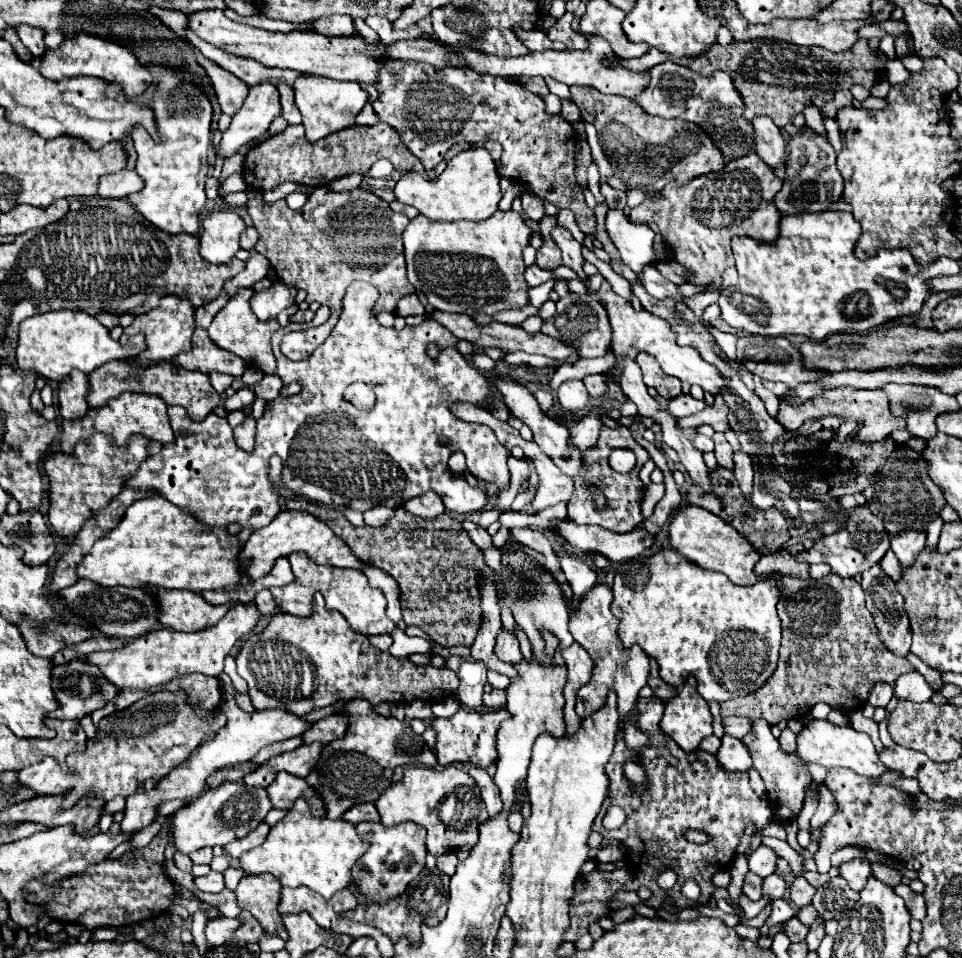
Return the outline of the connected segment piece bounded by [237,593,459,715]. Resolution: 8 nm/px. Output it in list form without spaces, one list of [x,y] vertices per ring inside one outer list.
[[[315,593],[313,611],[309,617],[277,613],[271,617],[269,625],[259,635],[251,633],[237,655],[237,673],[247,681],[249,697],[255,709],[275,707],[275,709],[289,709],[299,715],[349,699],[367,699],[373,705],[379,705],[381,701],[397,705],[407,705],[413,701],[431,703],[441,695],[455,693],[459,687],[457,675],[447,667],[433,669],[413,665],[409,659],[397,659],[389,651],[375,649],[365,635],[363,637],[357,635],[357,631],[353,631],[349,623],[345,623],[345,617],[339,611],[325,609],[321,593]]]

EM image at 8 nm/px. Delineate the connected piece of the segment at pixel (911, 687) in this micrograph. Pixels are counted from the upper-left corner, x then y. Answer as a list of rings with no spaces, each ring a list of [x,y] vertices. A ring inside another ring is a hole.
[[[911,671],[911,673],[897,677],[895,695],[899,699],[907,699],[911,703],[923,703],[923,701],[931,699],[933,689],[925,683],[925,679],[917,671]]]

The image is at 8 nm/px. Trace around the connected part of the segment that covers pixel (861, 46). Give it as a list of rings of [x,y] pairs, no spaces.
[[[755,39],[747,43],[733,41],[727,47],[715,43],[705,55],[701,55],[701,59],[689,59],[685,65],[693,71],[729,71],[745,99],[745,117],[753,121],[755,115],[767,115],[783,129],[787,123],[793,123],[793,117],[801,115],[817,95],[851,89],[853,85],[871,89],[877,81],[881,81],[877,69],[883,71],[887,61],[887,55],[881,49],[871,49],[867,39],[857,39],[849,51],[841,53],[833,53],[823,47],[801,47],[781,41]]]

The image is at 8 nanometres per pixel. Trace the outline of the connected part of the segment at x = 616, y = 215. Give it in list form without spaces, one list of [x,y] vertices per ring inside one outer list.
[[[623,211],[607,213],[607,233],[621,253],[627,267],[639,273],[645,265],[653,263],[653,237],[655,233],[645,227],[631,223]]]

